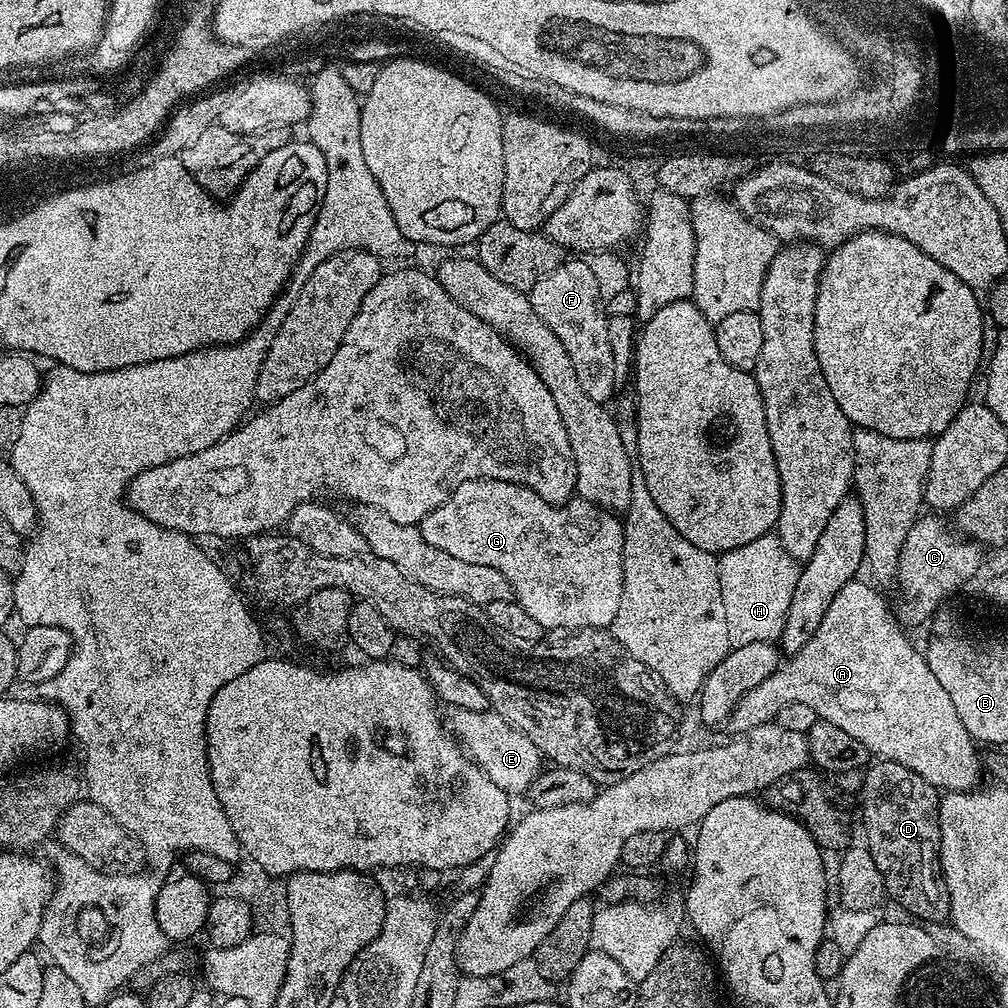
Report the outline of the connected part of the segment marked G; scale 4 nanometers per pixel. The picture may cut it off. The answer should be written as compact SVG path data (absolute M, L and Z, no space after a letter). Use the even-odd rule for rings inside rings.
M471 480L462 482L419 525L420 533L426 542L432 546L438 546L438 550L446 550L446 554L454 554L454 558L462 558L462 562L478 562L478 566L494 566L494 570L502 570L506 574L506 582L510 582L514 598L524 607L530 618L536 619L546 630L579 630L581 628L611 629L614 618L618 614L618 606L622 606L622 594L624 593L624 526L621 517L617 513L600 508L588 500L573 498L563 506L557 506L546 502L537 492L524 487L523 484L506 482L505 480Z

